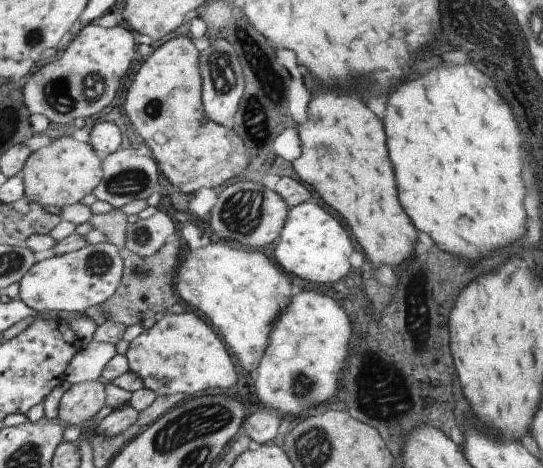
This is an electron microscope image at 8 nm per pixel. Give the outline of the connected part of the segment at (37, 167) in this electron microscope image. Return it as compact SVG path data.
M74 136L62 137L34 151L24 167L22 177L25 196L30 201L63 209L93 194L104 178L103 157L90 143L82 142Z

